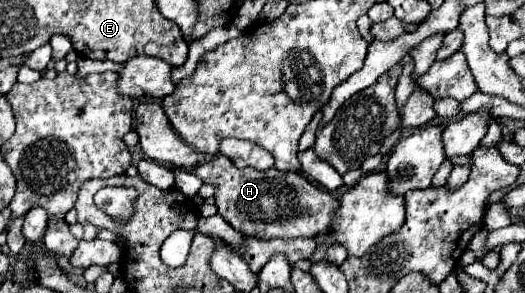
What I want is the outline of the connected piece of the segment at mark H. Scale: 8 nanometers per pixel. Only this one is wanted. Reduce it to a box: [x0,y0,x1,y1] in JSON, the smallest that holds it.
[193,154,339,240]

